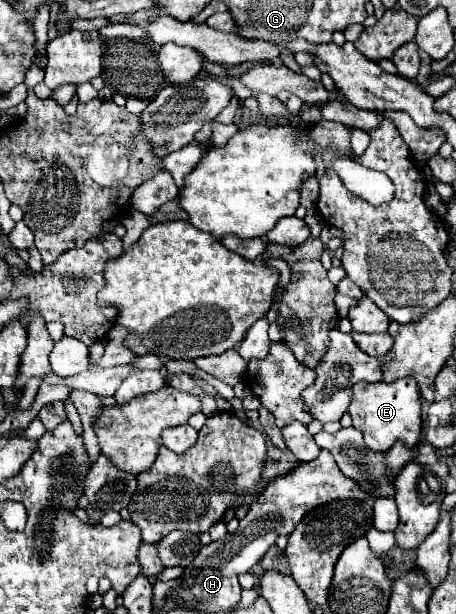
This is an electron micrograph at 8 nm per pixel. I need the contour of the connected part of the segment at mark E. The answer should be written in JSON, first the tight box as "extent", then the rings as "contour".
{"extent":[348,377,422,453],"contour":[[[412,377],[398,379],[394,383],[356,383],[354,399],[348,407],[352,417],[352,425],[362,431],[364,443],[368,449],[384,453],[392,449],[396,441],[404,441],[404,445],[414,447],[420,443],[422,435],[422,403],[420,393],[416,389],[416,381]]]}

